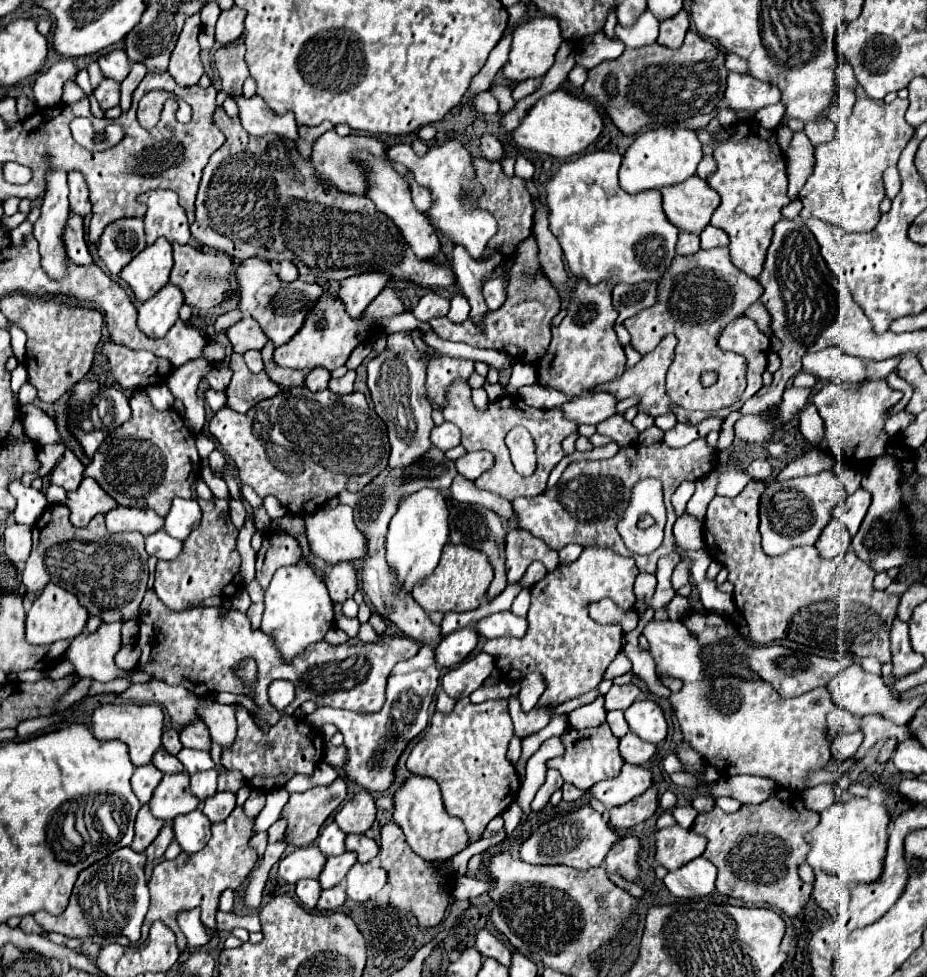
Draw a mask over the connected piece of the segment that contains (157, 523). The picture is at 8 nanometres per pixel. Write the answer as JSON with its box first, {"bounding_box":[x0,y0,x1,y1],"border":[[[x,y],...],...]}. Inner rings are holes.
{"bounding_box":[105,507,165,537],"border":[[[115,507],[105,515],[105,521],[109,533],[139,531],[145,537],[149,533],[161,531],[165,525],[165,517],[159,517],[151,509],[127,509],[127,507]]]}

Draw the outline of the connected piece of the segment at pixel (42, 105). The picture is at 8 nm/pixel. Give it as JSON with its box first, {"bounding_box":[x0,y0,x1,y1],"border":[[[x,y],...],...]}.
{"bounding_box":[33,61,77,109],"border":[[[59,61],[49,71],[41,73],[33,85],[33,97],[39,109],[51,109],[61,103],[61,89],[67,79],[75,79],[77,67],[71,61]]]}

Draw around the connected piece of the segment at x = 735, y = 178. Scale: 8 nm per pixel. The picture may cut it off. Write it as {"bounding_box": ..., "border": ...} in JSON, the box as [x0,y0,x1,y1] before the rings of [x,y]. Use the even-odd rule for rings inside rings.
{"bounding_box":[699,119,791,279],"border":[[[747,119],[737,121],[731,137],[723,143],[717,143],[705,131],[699,133],[699,139],[705,145],[713,143],[713,157],[717,161],[717,169],[707,177],[707,183],[721,195],[721,205],[715,209],[711,225],[721,227],[729,235],[731,261],[757,279],[771,245],[773,225],[781,219],[781,209],[791,201],[787,197],[785,157],[777,145],[777,135],[761,127],[755,119]]]}

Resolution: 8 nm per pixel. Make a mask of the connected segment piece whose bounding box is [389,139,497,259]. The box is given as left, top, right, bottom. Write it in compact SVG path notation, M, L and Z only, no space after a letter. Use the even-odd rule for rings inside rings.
M451 139L441 147L433 147L425 157L417 157L411 145L401 143L389 149L389 157L409 167L419 185L429 187L433 205L427 211L427 219L431 221L431 225L437 231L441 231L445 237L449 237L453 243L463 245L473 259L481 259L489 239L497 231L497 219L489 211L477 205L479 197L483 197L485 191L483 191L483 185L479 185L479 181L475 179L475 167L473 167L475 157L471 155L471 151L467 151L467 147L457 139ZM469 185L471 185L471 191L467 193Z

